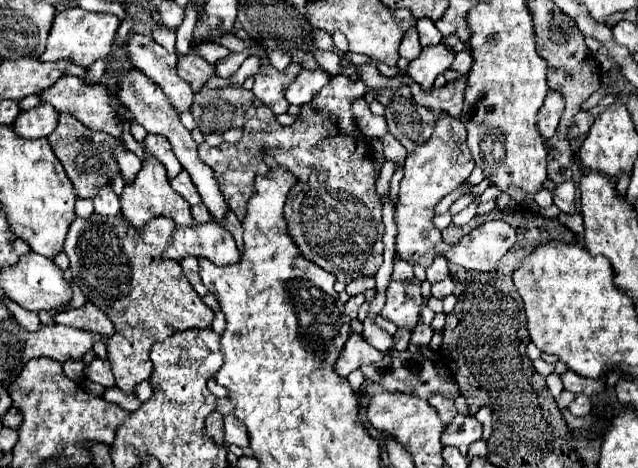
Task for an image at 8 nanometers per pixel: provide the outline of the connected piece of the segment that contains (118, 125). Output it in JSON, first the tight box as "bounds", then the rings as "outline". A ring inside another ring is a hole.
{"bounds":[38,76,122,138],"outline":[[[62,76],[48,90],[40,92],[38,98],[40,98],[40,104],[50,104],[58,112],[72,114],[76,120],[84,122],[84,126],[88,126],[90,130],[102,130],[106,134],[112,134],[114,138],[118,138],[122,134],[122,118],[110,106],[110,96],[104,86],[86,84],[82,78],[76,78],[76,76]]]}

